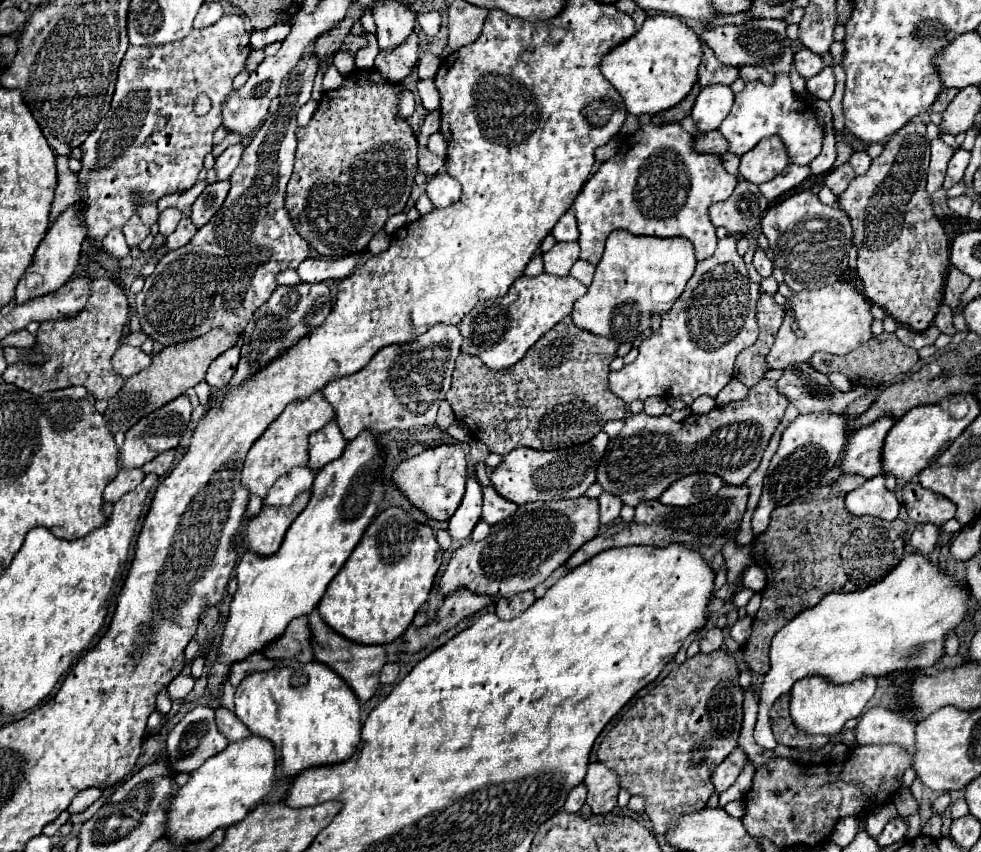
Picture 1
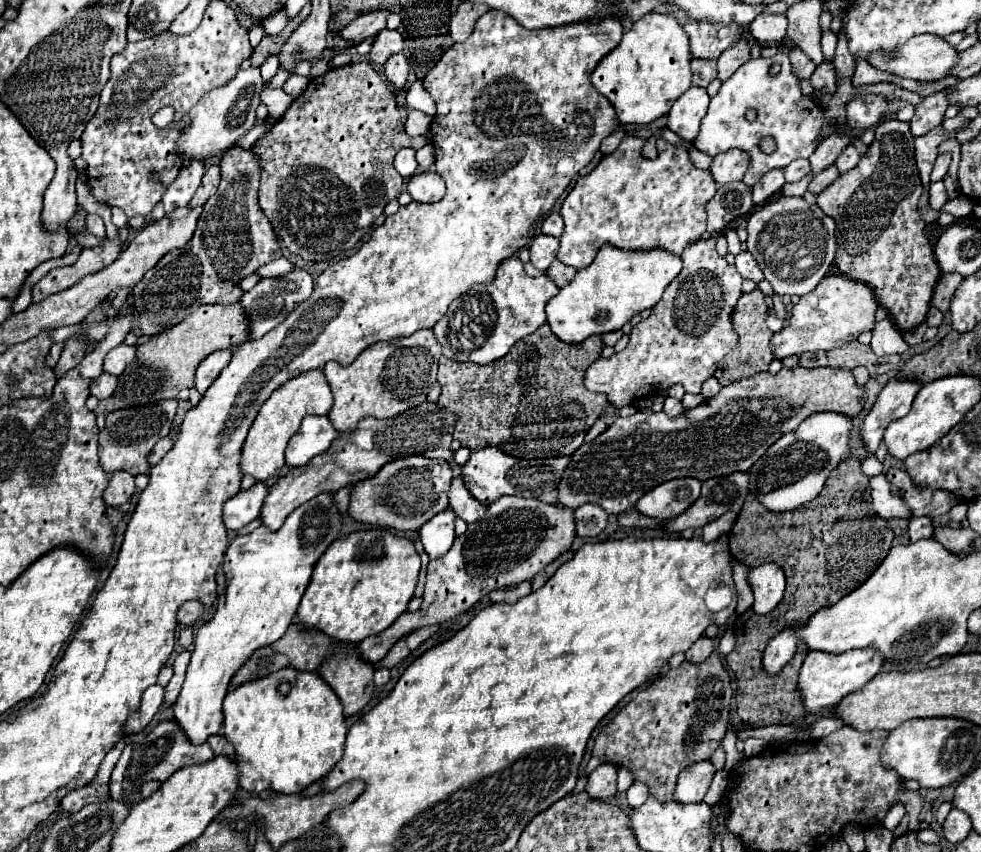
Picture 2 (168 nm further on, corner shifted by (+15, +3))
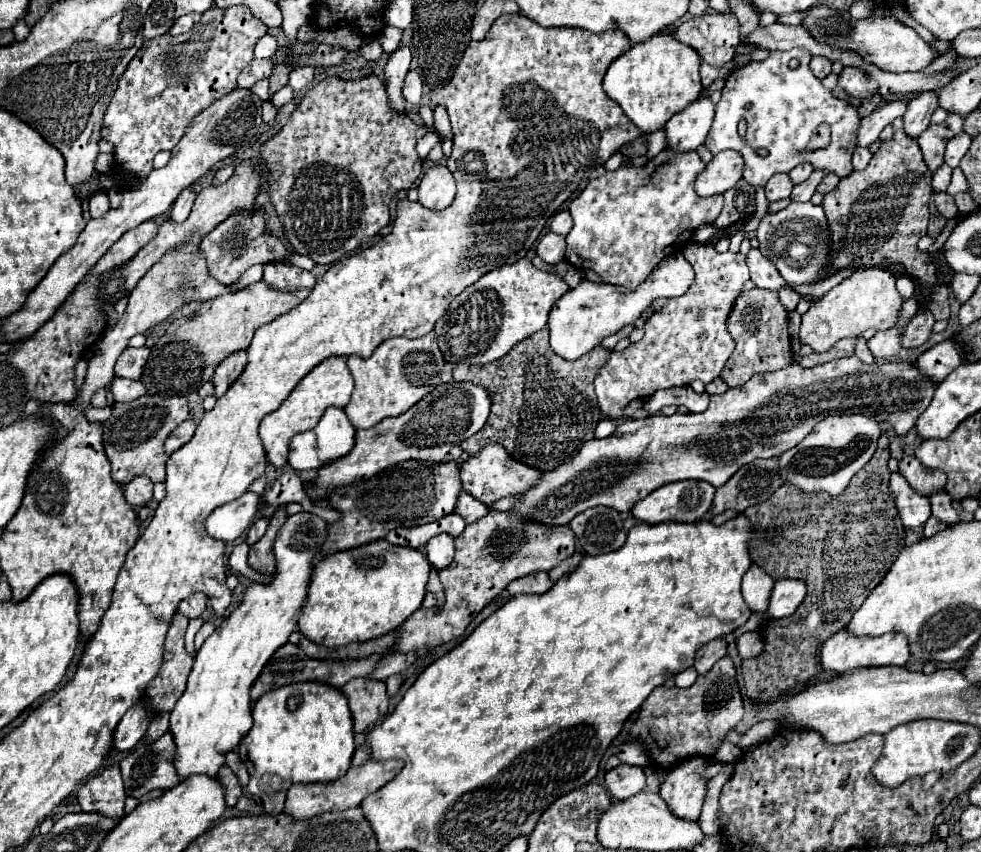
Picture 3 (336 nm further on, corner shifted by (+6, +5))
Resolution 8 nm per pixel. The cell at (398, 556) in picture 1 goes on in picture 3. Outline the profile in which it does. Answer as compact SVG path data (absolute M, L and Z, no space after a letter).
M384 539L326 555L314 565L298 629L326 647L382 637L398 629L422 605L428 573L430 563L424 553L390 545Z

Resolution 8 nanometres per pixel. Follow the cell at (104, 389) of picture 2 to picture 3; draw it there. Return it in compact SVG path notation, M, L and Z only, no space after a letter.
M116 377L110 385L110 391L114 395L114 401L132 401L140 395L144 395L146 387L138 381L130 381L130 379L122 379L122 377Z

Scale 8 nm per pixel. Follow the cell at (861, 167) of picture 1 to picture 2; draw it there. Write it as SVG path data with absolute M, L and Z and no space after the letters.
M849 147L849 149L845 149L845 153L837 159L837 169L839 169L839 173L847 173L847 171L851 171L857 163L859 163L859 159L861 159L861 155L859 155L859 151L855 149L855 147Z

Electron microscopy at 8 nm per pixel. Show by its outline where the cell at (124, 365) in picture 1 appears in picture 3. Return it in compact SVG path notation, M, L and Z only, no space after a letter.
M126 347L116 361L116 375L126 379L140 379L148 355L148 347Z

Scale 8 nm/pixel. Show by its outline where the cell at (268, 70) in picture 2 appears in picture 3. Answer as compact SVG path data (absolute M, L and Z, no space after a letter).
M312 67L294 69L294 71L288 75L288 85L290 85L294 91L306 89L312 81L314 81L314 69L312 69Z

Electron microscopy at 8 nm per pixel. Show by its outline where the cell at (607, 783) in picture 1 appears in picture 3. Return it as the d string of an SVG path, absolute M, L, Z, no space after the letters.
M618 765L606 771L604 781L606 781L608 793L612 795L612 799L618 799L618 801L640 793L646 785L642 767L634 767L634 765Z

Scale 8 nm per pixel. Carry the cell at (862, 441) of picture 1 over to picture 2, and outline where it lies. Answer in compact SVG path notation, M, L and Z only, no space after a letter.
M889 379L889 383L879 393L875 407L869 411L861 427L861 437L871 453L875 453L887 425L909 413L919 389L921 383L917 379Z

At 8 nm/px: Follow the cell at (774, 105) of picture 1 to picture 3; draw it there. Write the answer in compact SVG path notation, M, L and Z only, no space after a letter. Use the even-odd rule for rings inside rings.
M802 49L772 51L764 61L752 61L746 67L734 69L722 89L722 99L716 105L716 117L706 137L706 147L714 155L722 149L734 149L744 157L744 179L762 187L776 173L790 173L796 165L810 161L816 169L826 169L840 177L852 173L852 151L856 147L854 131L860 117L856 109L836 99L810 71L810 53ZM796 59L798 67L792 69L790 61ZM740 119L746 121L746 133L738 133ZM818 125L830 125L830 145L808 151L808 143Z

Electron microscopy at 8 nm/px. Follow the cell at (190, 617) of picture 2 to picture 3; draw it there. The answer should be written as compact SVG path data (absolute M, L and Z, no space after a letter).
M194 593L194 595L190 595L188 599L184 599L182 603L180 603L180 607L178 607L178 611L182 613L182 615L186 615L188 619L194 619L194 617L200 617L202 613L204 613L204 609L206 609L206 595L202 595L202 593Z

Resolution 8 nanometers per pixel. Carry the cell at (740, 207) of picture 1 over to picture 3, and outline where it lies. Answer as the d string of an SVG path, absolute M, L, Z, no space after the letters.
M744 179L738 181L732 189L728 189L724 193L724 209L718 215L718 219L714 221L714 227L722 229L722 227L736 223L744 215L752 215L756 211L754 195L756 195L756 189L752 185L748 185Z

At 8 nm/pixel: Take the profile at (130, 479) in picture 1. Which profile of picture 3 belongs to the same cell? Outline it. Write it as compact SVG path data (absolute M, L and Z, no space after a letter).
M142 475L134 477L130 483L124 485L124 497L132 507L148 503L152 499L152 481Z

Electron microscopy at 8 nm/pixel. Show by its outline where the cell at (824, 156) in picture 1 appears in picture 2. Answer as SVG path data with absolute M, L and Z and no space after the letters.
M797 159L791 165L785 167L785 181L787 183L795 183L799 179L803 179L809 173L809 161L807 159Z

